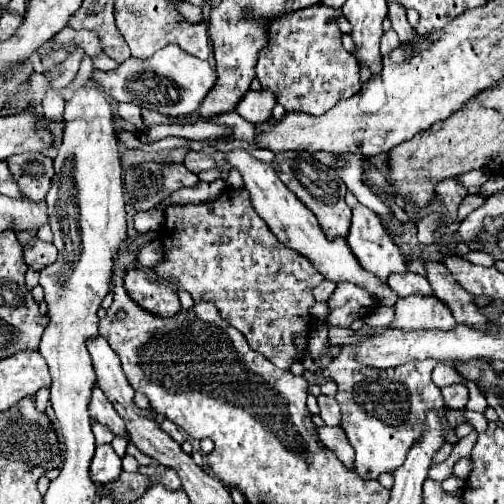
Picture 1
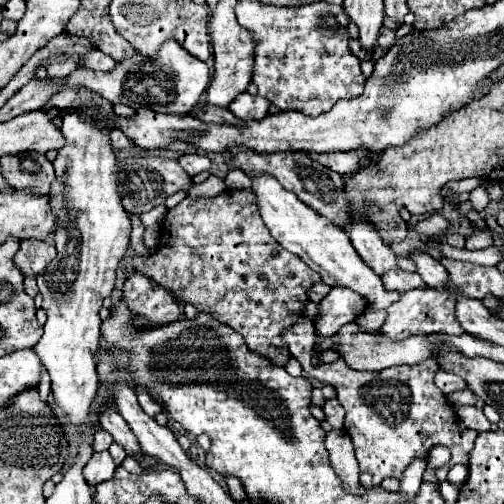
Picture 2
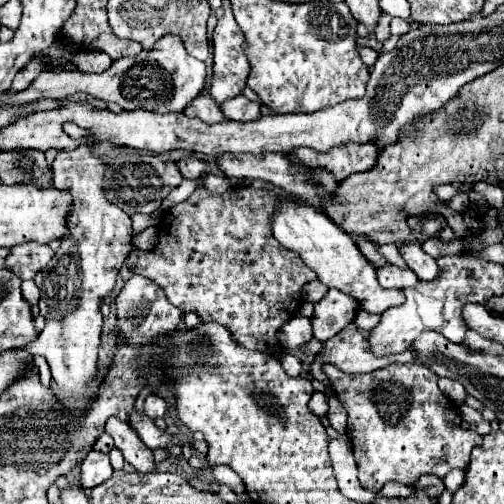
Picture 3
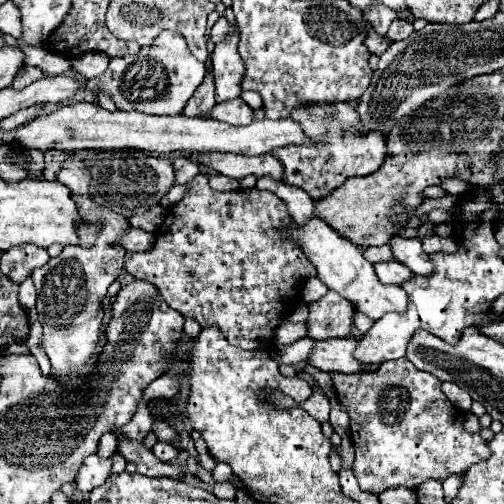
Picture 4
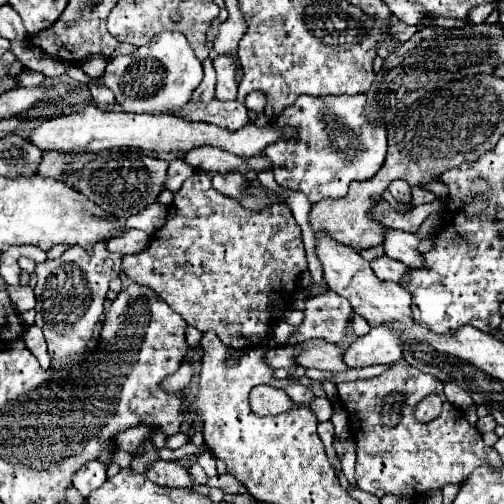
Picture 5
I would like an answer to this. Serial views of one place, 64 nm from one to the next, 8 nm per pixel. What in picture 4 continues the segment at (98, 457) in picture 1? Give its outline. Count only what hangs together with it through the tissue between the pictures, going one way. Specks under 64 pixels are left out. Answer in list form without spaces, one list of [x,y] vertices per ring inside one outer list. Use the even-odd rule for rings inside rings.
[[[90,454],[84,464],[80,466],[78,474],[76,474],[76,484],[78,484],[78,490],[82,492],[90,492],[94,490],[96,486],[104,484],[108,480],[108,476],[112,474],[110,472],[110,466],[112,462],[108,458],[100,458],[98,454]]]

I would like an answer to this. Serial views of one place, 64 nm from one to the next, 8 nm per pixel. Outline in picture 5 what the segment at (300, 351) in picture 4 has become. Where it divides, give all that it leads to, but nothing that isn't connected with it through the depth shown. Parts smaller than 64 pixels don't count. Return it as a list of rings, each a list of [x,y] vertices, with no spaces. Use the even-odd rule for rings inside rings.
[[[296,346],[270,348],[270,350],[266,350],[266,360],[268,360],[268,364],[274,364],[274,368],[286,368],[290,374],[294,374],[298,368],[298,364],[294,360],[296,350],[298,350]]]

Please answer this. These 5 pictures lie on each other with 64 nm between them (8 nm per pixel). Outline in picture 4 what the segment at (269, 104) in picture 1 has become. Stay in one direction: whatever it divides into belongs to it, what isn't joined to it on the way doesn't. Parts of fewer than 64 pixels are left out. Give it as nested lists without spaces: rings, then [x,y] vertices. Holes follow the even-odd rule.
[[[234,98],[228,102],[216,104],[216,108],[212,110],[212,118],[220,120],[220,122],[242,126],[242,124],[250,124],[254,120],[254,110],[242,98]]]

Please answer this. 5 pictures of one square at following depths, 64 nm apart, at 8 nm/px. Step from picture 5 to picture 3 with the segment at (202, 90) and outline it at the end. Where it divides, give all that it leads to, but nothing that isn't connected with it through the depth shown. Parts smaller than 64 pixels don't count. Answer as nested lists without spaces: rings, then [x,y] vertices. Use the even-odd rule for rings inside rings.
[[[208,90],[200,92],[200,96],[190,104],[188,110],[184,110],[184,114],[192,116],[192,118],[200,118],[204,122],[222,122],[222,120],[226,120],[220,106],[208,96]]]

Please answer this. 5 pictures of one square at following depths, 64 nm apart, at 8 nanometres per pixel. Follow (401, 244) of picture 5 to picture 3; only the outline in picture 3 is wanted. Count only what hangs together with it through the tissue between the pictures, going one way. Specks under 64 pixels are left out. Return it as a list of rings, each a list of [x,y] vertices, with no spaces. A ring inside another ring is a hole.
[[[404,244],[400,248],[400,254],[404,256],[406,264],[410,270],[416,272],[416,276],[420,276],[420,280],[424,282],[432,282],[438,278],[440,274],[440,268],[436,264],[436,260],[432,256],[428,256],[420,244]]]

